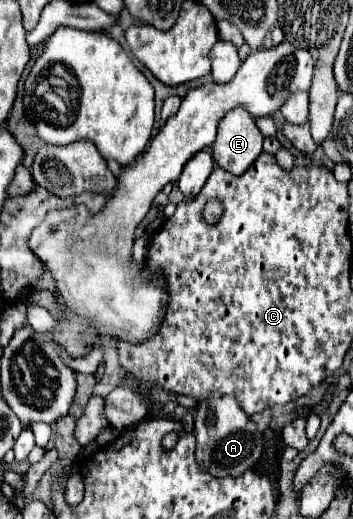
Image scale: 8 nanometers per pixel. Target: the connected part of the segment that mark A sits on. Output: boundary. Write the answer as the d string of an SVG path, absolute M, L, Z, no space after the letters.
M210 397L202 401L194 419L194 435L198 467L218 479L240 477L262 453L262 435L256 431L254 421L236 405L234 397Z

